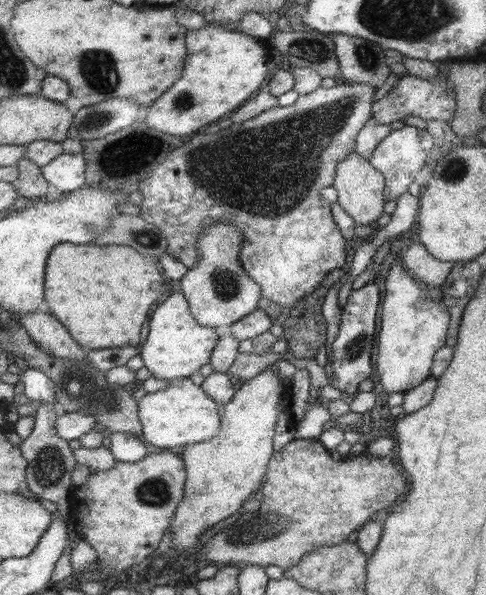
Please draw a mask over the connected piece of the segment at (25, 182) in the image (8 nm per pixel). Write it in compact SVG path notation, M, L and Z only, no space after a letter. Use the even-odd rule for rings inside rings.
M24 157L17 168L20 169L20 178L16 185L19 186L21 196L40 200L40 198L46 199L54 194L53 185L44 174L44 167L40 167L38 164L32 163L28 157Z

